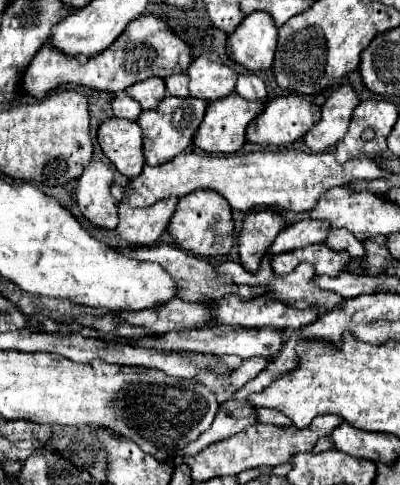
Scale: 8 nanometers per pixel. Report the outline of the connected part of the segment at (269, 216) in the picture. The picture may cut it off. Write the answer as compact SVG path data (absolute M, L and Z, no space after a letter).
M255 210L245 214L237 244L241 264L249 272L257 272L261 258L273 244L275 236L283 230L283 226L285 222L275 210Z

